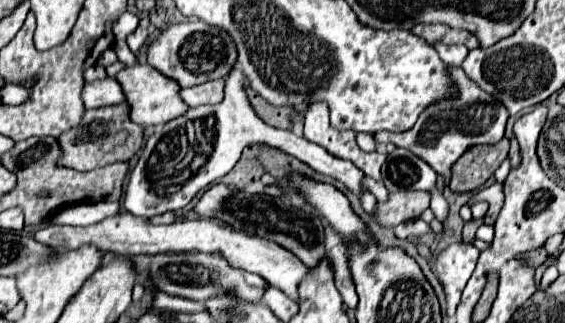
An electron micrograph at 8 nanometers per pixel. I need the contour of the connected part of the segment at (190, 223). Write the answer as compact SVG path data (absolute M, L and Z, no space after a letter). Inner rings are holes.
M122 212L114 218L106 218L92 226L46 224L44 228L36 230L34 236L38 242L50 244L50 246L80 248L80 246L92 244L102 252L114 252L122 256L134 256L134 254L154 256L154 254L168 254L168 252L216 252L218 250L224 254L224 258L232 266L264 276L268 284L272 284L274 288L280 288L296 302L300 302L298 284L310 272L310 268L298 256L292 256L292 252L288 252L286 248L280 248L280 244L272 244L270 240L252 236L244 230L220 226L214 220L184 220L184 222L174 222L170 226L152 226L146 220L132 216L130 212Z

